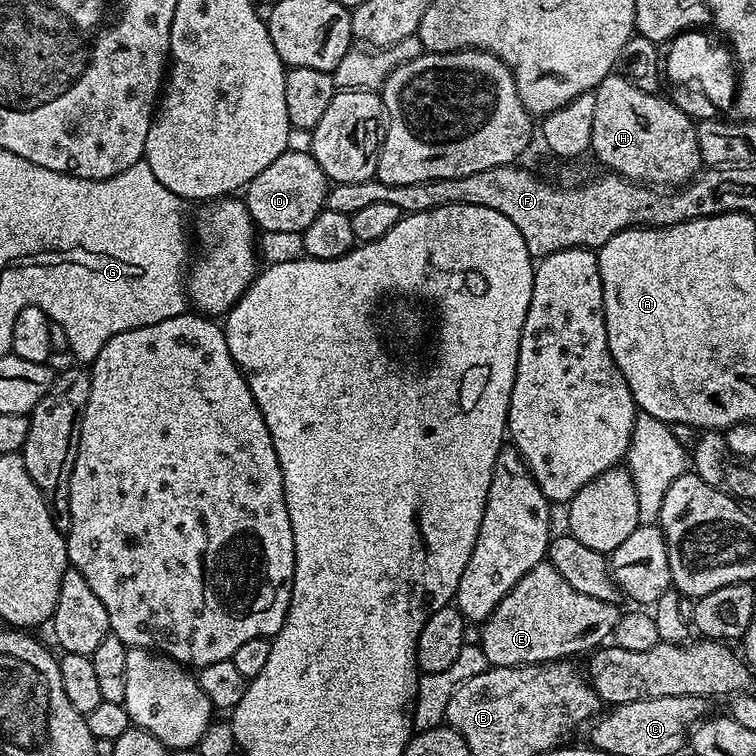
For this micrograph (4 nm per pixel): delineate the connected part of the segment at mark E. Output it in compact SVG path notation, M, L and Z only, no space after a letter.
M545 562L534 566L534 570L527 572L516 583L514 590L510 590L510 594L498 602L494 614L483 621L481 628L484 629L480 632L478 645L493 668L520 668L524 664L546 664L550 660L576 658L572 656L579 652L591 653L607 641L604 640L607 636L609 639L615 633L622 615L621 609L616 609L616 606L611 600L590 598L574 590L574 586L570 586L570 582L566 582L566 578L562 578L562 574L558 574L552 564Z

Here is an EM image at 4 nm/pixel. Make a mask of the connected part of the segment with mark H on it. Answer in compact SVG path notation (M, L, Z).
M619 74L607 76L596 89L594 89L596 97L594 98L594 134L592 135L591 155L596 155L602 163L605 164L609 173L617 176L624 176L628 180L634 180L641 184L651 184L653 186L683 186L689 180L693 180L701 171L702 161L700 151L698 150L698 138L696 137L696 124L691 120L682 109L676 104L671 104L668 100L663 100L663 95L655 92L647 92L646 90L638 90L638 86L634 86L626 77Z

